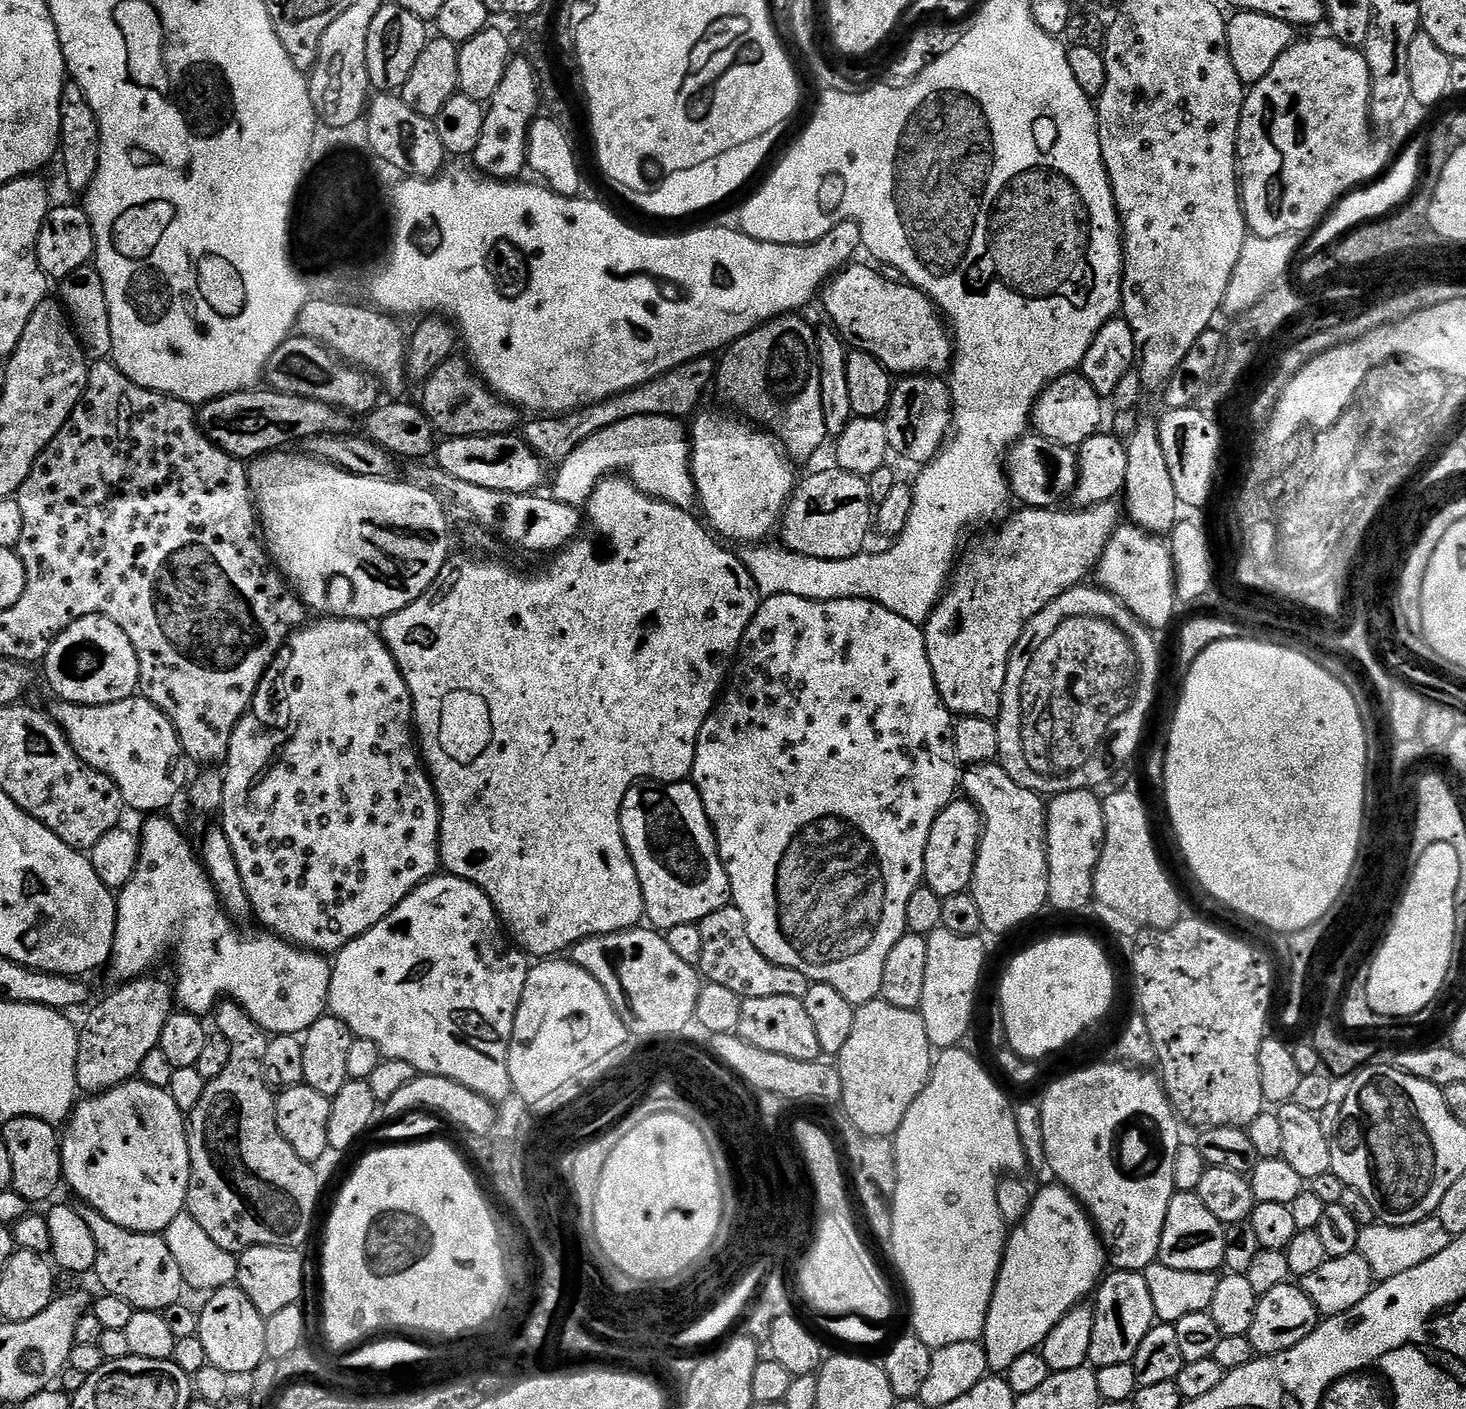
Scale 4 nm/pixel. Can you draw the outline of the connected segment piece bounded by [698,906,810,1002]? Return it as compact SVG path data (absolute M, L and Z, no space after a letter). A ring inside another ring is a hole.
M725 906L714 910L714 914L701 920L699 926L702 930L702 958L698 971L707 983L726 986L748 1002L767 1002L770 998L804 999L810 983L806 974L788 969L784 965L776 965L760 954L758 947L750 942L746 921L736 907Z

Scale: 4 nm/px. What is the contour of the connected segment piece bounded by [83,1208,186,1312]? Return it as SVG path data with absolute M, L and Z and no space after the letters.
M85 1209L84 1221L94 1234L96 1254L94 1276L97 1276L101 1289L125 1298L137 1311L163 1312L170 1305L181 1301L182 1290L186 1285L180 1266L170 1252L166 1239L159 1233L132 1232L110 1222L101 1212Z

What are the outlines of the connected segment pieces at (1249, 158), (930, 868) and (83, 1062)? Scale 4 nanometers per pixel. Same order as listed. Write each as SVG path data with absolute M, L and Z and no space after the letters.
M1331 35L1316 36L1313 40L1297 39L1270 66L1270 74L1259 82L1251 85L1250 91L1244 97L1244 109L1240 115L1240 129L1236 139L1236 159L1238 161L1238 183L1240 198L1244 205L1244 217L1248 223L1248 231L1253 236L1262 238L1278 238L1282 234L1308 234L1313 231L1336 207L1338 201L1349 192L1375 181L1389 167L1388 148L1384 144L1376 144L1372 137L1374 125L1370 119L1368 103L1370 102L1370 66L1366 62L1363 51L1351 48L1342 42L1332 39Z
M967 798L953 799L938 813L926 842L923 879L923 883L934 890L934 894L943 898L971 889L981 831L980 810Z
M152 975L121 983L117 992L110 993L89 1014L84 1028L82 1024L76 1067L76 1086L81 1093L105 1092L139 1077L140 1063L145 1061L146 1054L160 1047L162 1026L166 1026L174 1011L174 988Z

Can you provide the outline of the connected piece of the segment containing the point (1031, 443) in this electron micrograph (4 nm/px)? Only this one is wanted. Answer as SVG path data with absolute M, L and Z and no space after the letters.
M1025 434L1009 447L1004 460L1008 487L1013 497L1025 508L1056 508L1064 499L1071 497L1078 480L1077 453L1039 434Z

